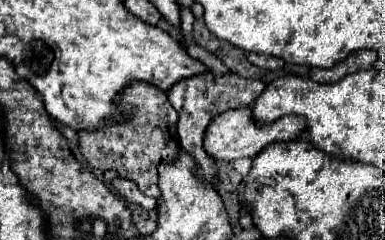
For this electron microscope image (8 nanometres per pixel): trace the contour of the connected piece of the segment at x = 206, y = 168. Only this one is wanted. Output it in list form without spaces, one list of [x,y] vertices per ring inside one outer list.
[[[210,71],[202,73],[198,77],[190,77],[184,79],[180,83],[176,83],[170,91],[168,91],[168,101],[172,103],[172,107],[178,111],[180,119],[178,119],[178,137],[180,137],[180,147],[194,159],[196,169],[194,175],[198,177],[198,181],[202,183],[216,183],[218,181],[218,171],[214,167],[214,159],[204,151],[202,141],[204,141],[204,133],[206,127],[210,125],[210,121],[230,109],[238,109],[238,107],[246,107],[250,103],[254,103],[254,99],[264,91],[264,83],[262,81],[254,81],[254,79],[242,79],[234,73],[224,75],[224,77],[214,77]]]

